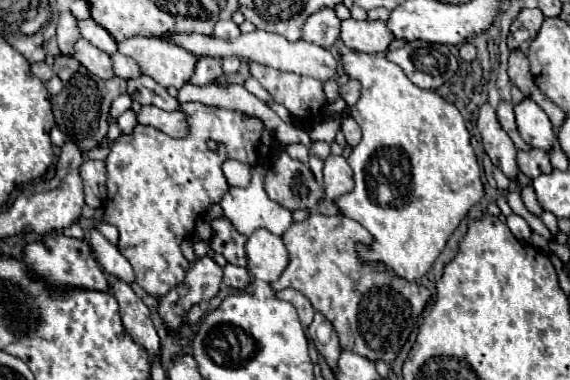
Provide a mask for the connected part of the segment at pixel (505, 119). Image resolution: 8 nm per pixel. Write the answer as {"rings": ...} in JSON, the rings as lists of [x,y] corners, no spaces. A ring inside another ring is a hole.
{"rings":[[[499,102],[497,106],[497,116],[499,116],[499,124],[503,126],[503,130],[509,134],[509,138],[513,140],[513,144],[517,146],[517,150],[529,150],[529,146],[523,142],[523,138],[517,132],[515,126],[515,114],[513,114],[513,104],[511,102]]]}

